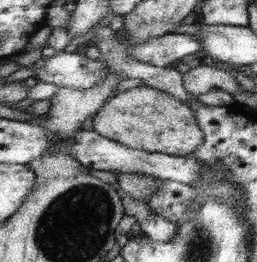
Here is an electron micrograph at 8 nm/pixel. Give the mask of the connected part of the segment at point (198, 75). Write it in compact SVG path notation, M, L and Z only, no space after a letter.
M211 66L193 68L181 76L185 90L195 96L207 94L211 90L221 90L231 95L241 90L236 78L230 76L226 70Z

